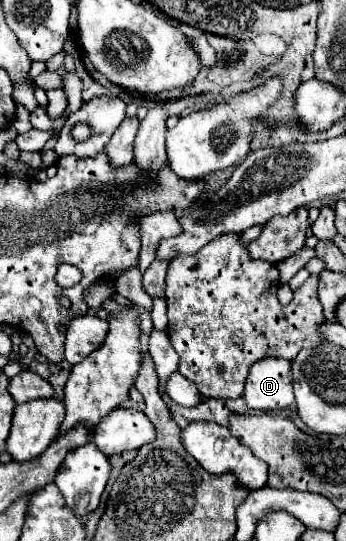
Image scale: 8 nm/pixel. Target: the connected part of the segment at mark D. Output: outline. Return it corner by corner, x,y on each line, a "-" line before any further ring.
280,358
258,360
246,380
244,400
252,410
284,410
294,404
290,362

